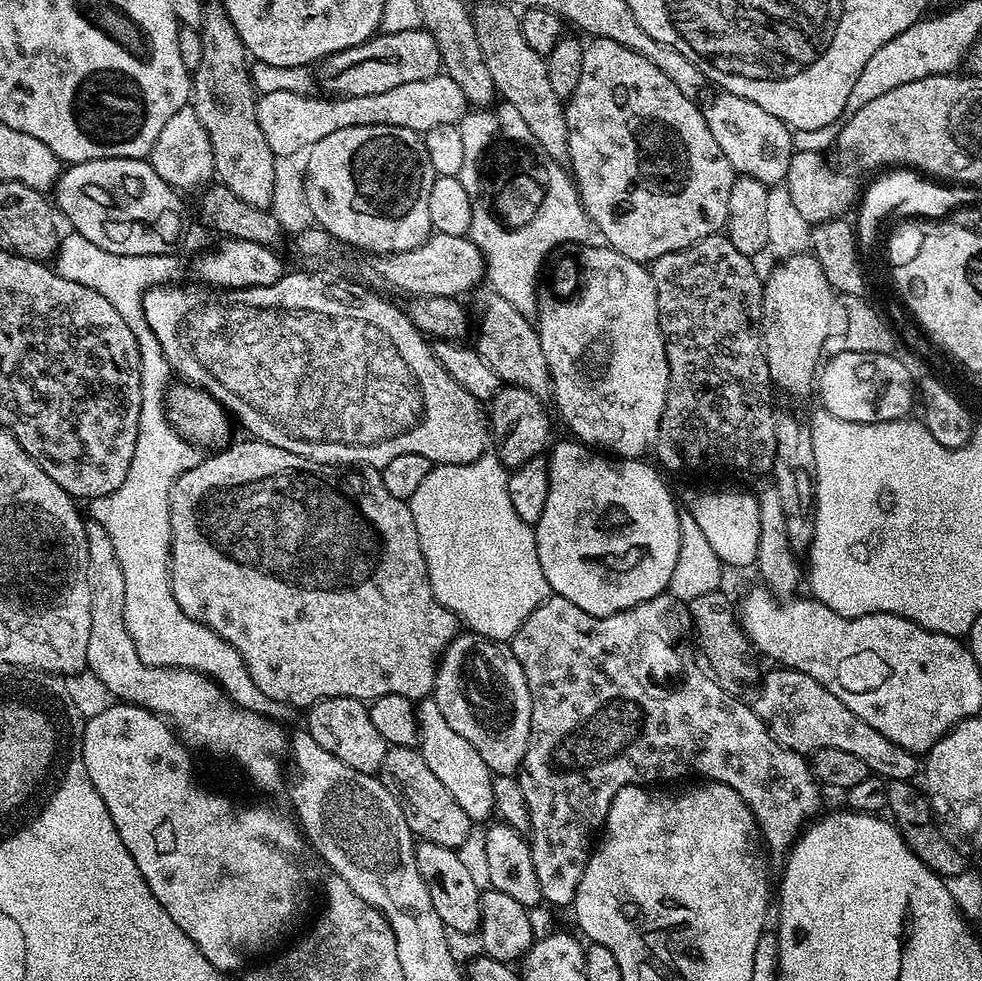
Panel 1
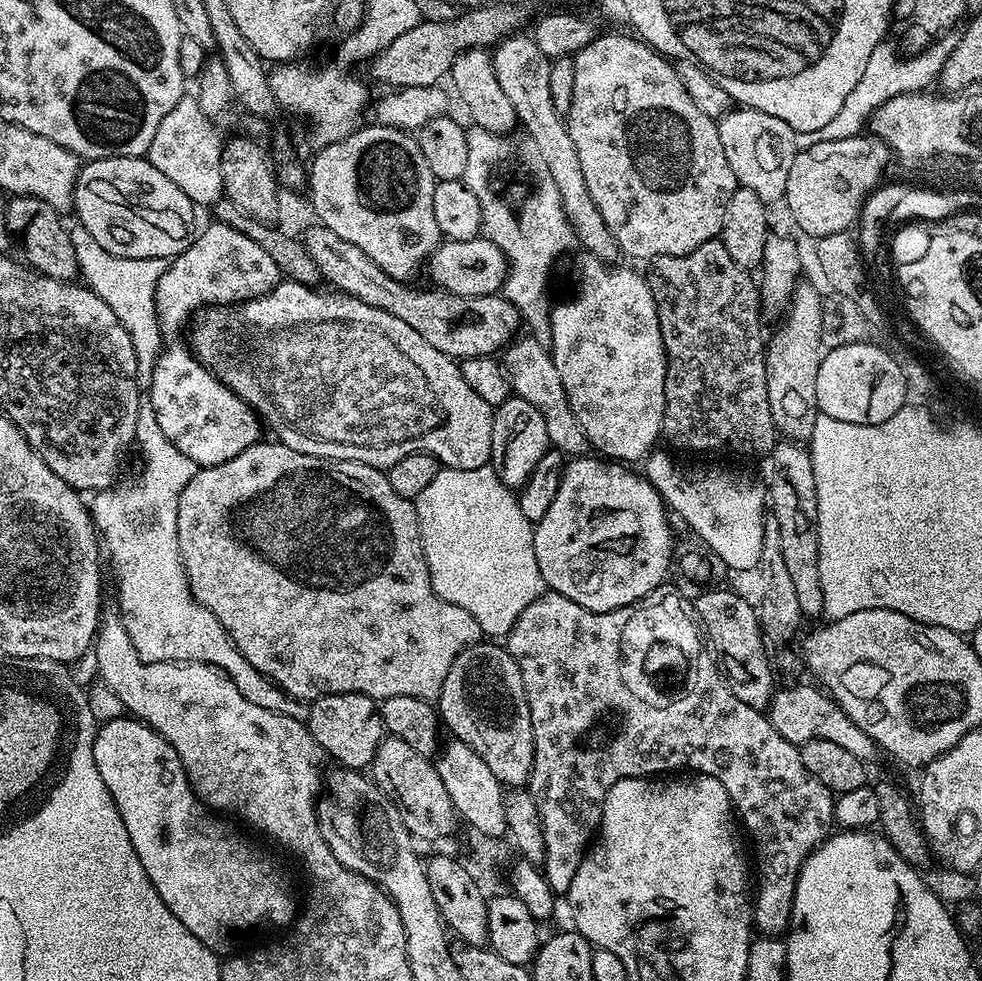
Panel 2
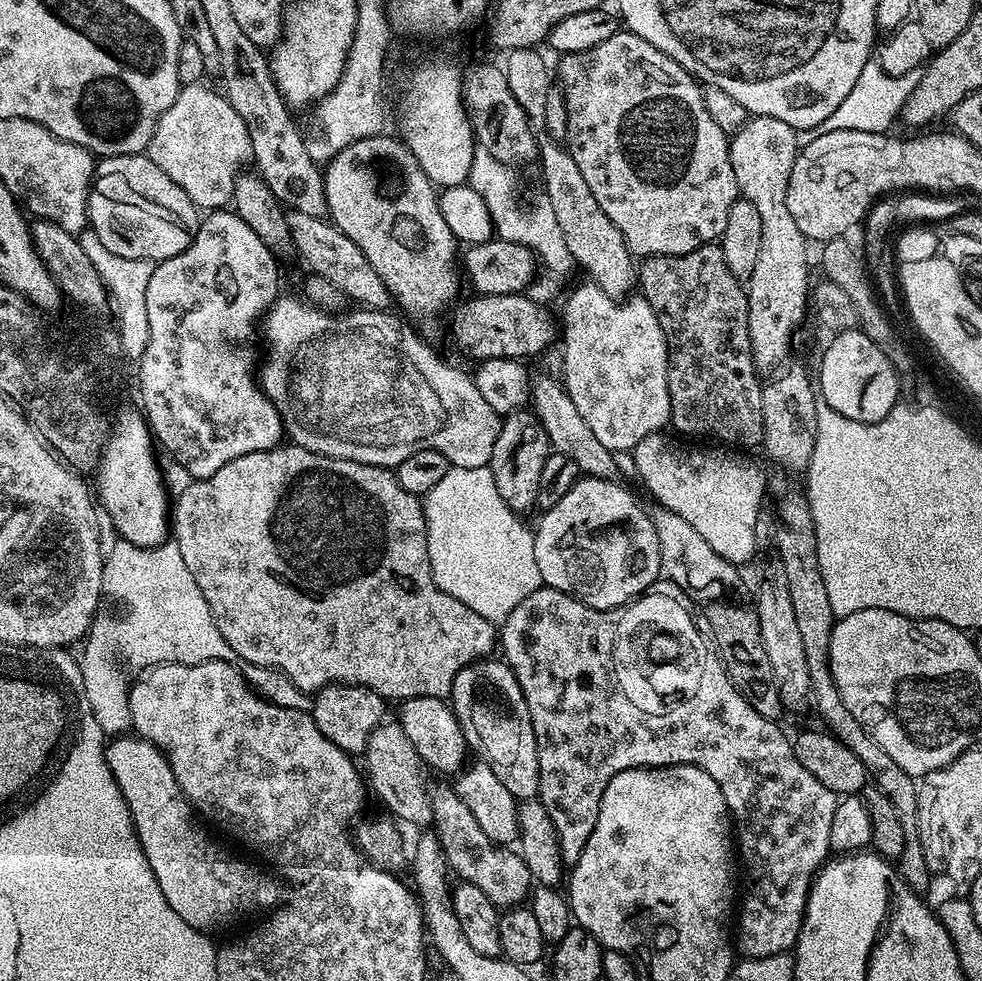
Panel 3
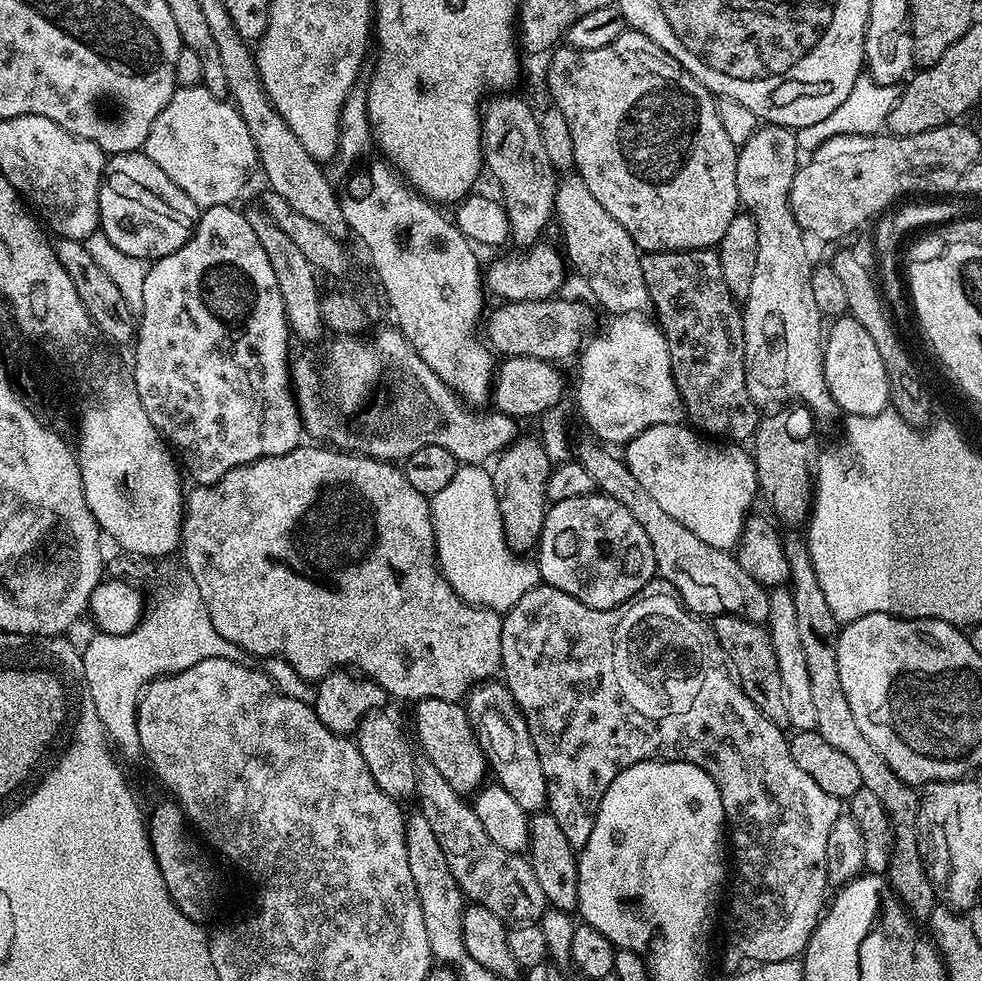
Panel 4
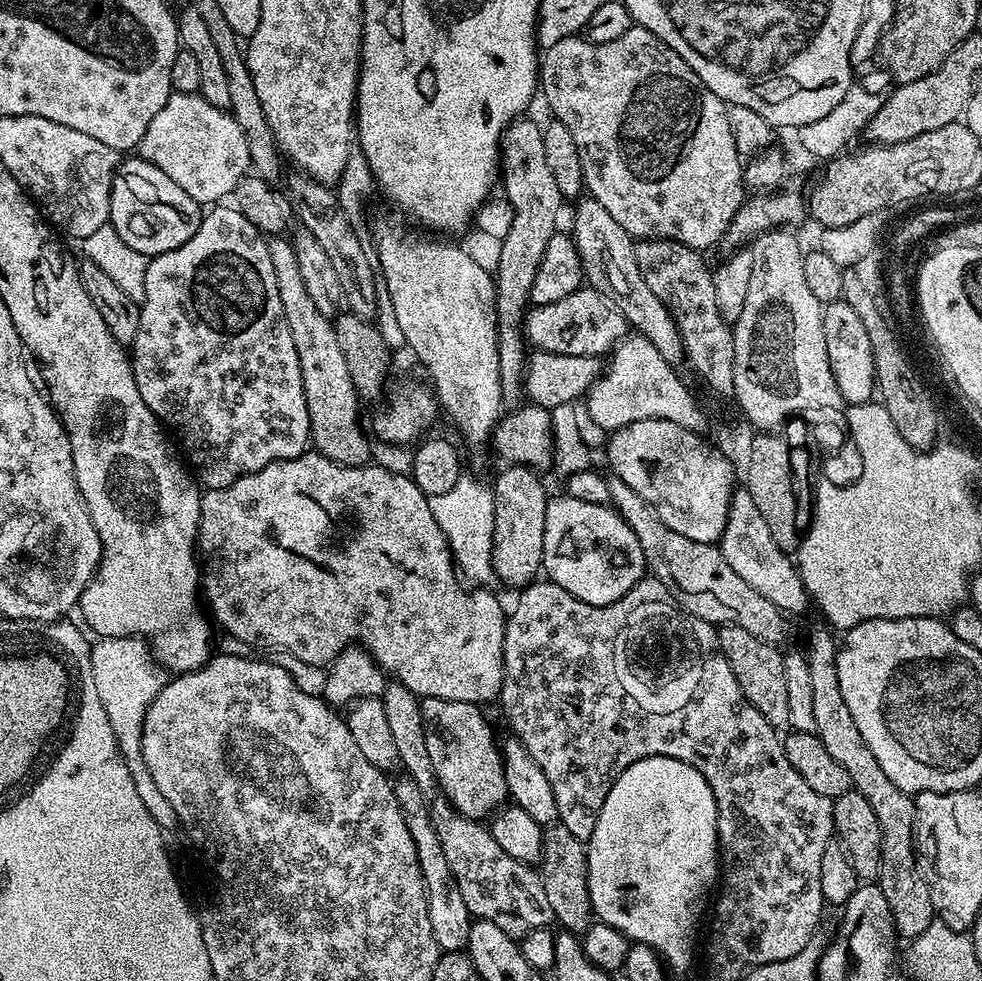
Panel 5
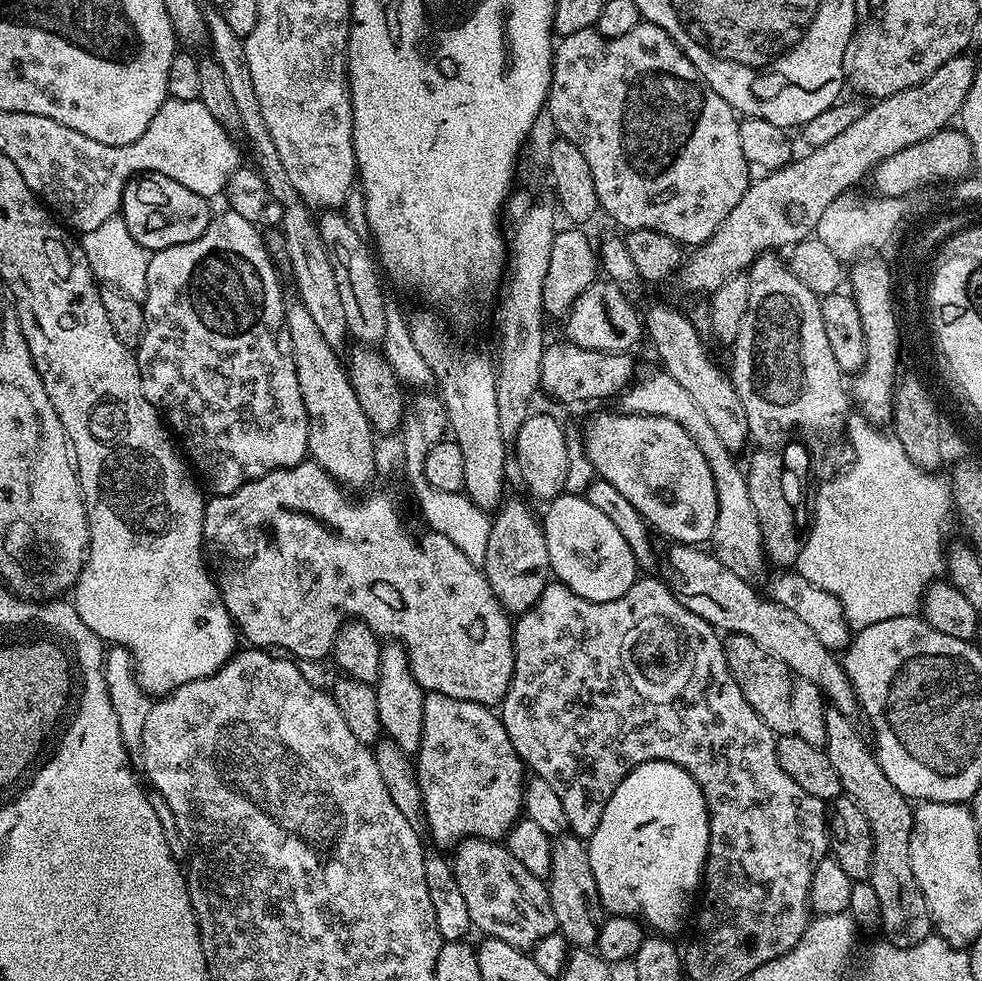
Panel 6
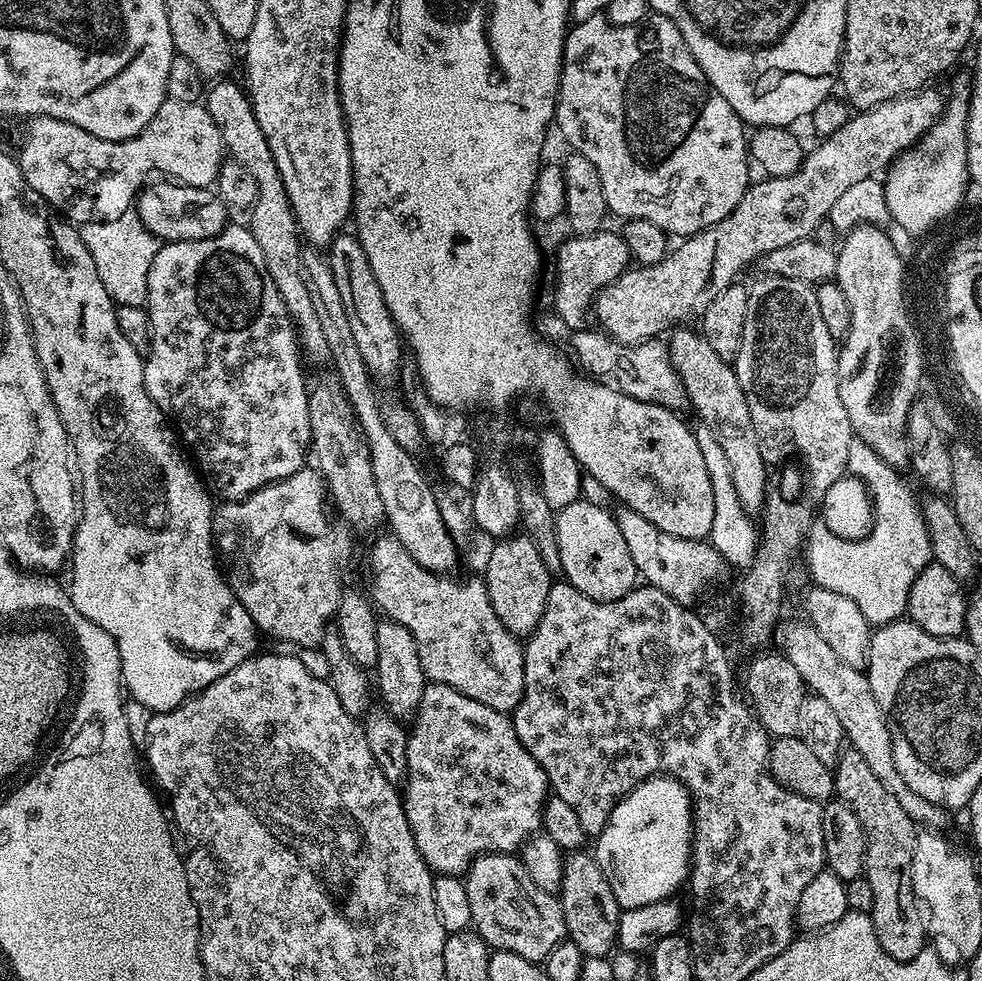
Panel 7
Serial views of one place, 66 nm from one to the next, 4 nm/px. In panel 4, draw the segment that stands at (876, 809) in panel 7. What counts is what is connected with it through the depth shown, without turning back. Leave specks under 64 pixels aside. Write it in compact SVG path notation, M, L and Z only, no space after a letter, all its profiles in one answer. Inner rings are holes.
M792 530L789 536L783 537L784 553L788 563L788 584L794 598L794 611L798 617L798 635L802 641L802 650L806 657L806 670L810 673L813 705L816 714L816 732L830 742L830 746L842 750L842 754L852 759L858 774L862 774L865 788L874 790L877 798L882 798L882 806L886 806L886 814L894 830L894 846L890 854L890 862L886 879L900 903L908 909L913 917L931 917L932 911L938 907L938 889L924 867L924 859L920 856L920 830L918 817L920 814L920 798L917 789L906 783L874 750L874 745L866 739L866 734L854 719L850 711L850 702L846 702L846 694L842 690L842 678L838 678L838 638L842 625L834 618L830 606L826 603L826 594L822 594L822 586L818 582L818 574L814 574L814 562L810 558L808 541L799 531Z

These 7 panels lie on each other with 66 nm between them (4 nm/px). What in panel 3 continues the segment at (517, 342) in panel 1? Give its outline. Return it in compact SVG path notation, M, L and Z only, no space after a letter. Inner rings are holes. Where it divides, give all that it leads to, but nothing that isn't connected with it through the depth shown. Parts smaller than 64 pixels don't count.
M552 376L535 377L532 380L530 393L530 408L536 413L540 425L546 430L548 442L552 452L566 454L566 458L572 459L580 468L581 473L597 476L603 480L613 479L617 474L617 457L590 430L590 425L583 420L582 414L578 414L578 406L570 398L570 394L564 389L563 383Z

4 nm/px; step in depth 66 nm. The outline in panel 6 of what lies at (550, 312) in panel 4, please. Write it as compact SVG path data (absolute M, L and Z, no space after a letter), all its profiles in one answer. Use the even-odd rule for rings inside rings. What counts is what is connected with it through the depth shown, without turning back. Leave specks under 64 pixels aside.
M607 278L597 279L595 284L583 292L563 317L563 339L580 348L589 348L599 352L628 352L639 340L642 340L642 316L632 309L623 287Z

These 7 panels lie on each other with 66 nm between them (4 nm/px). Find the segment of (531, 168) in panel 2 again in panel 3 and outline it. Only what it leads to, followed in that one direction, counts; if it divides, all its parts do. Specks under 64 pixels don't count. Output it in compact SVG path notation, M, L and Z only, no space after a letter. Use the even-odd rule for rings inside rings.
M477 147L467 183L471 184L478 194L482 194L482 202L490 210L492 227L495 235L506 242L514 242L531 250L540 261L542 269L527 289L526 295L535 304L551 305L572 278L572 270L576 263L566 246L566 237L558 226L558 218L554 218L554 210L547 202L540 202L531 208L524 204L520 197L520 180L516 177L515 167L498 162L494 154L482 147Z

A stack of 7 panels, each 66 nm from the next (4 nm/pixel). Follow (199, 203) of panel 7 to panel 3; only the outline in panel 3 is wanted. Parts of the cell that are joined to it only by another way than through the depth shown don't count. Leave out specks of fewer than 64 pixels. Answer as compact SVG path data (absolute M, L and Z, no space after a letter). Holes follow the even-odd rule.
M147 155L106 156L95 165L92 188L88 191L88 222L91 231L98 234L102 246L118 254L118 258L153 262L174 258L192 244L201 219L196 203L184 193L182 186L162 174Z

